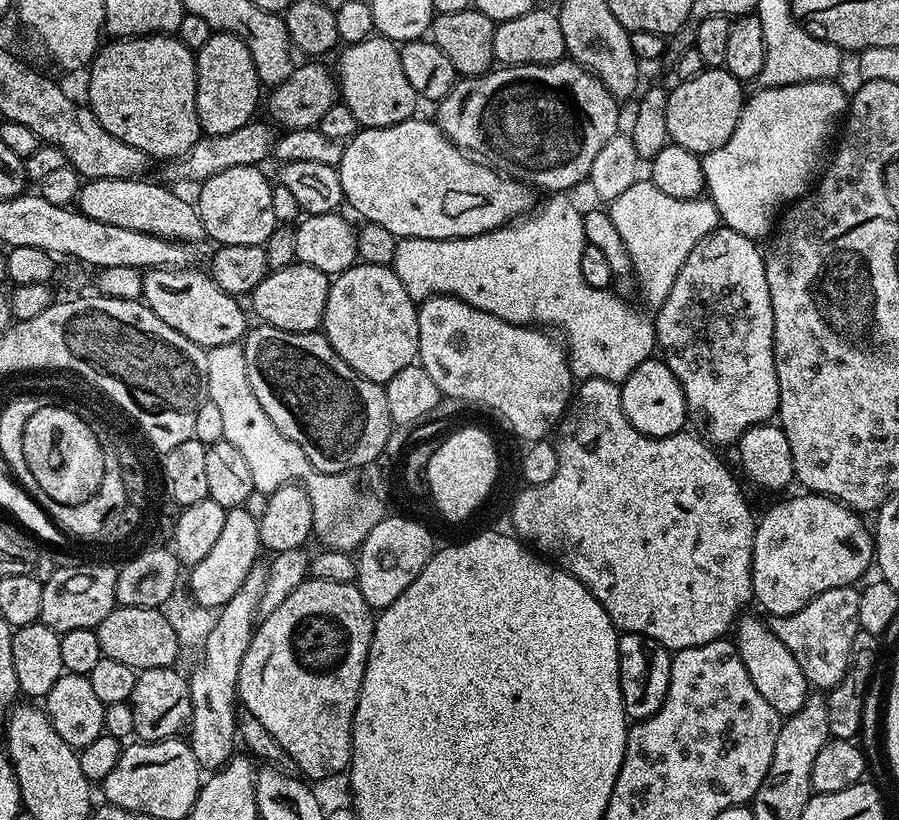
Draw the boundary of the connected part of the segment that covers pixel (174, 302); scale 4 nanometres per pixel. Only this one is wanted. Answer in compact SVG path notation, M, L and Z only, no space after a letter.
M199 267L187 268L149 268L143 273L143 303L148 305L166 326L186 334L190 342L209 350L218 346L243 341L249 331L250 323L244 317L244 308L237 297L226 294L218 282L207 271L199 272Z

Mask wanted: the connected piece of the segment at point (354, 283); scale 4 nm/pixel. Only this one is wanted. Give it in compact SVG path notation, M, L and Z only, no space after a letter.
M357 262L329 283L322 331L346 366L376 384L387 384L398 370L406 370L406 366L417 363L420 354L417 301L406 294L406 286L398 282L398 274L387 264Z

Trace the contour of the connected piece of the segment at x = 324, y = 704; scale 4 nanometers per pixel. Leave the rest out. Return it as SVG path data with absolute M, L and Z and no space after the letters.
M309 578L298 586L298 590L294 590L294 594L290 594L290 598L286 598L286 602L282 602L282 606L278 606L278 610L274 610L274 614L263 617L257 623L250 646L242 658L242 666L238 670L236 691L243 711L254 714L254 718L258 718L258 722L262 722L262 726L266 726L266 730L270 730L270 734L274 734L274 742L278 742L278 746L282 746L282 750L286 750L286 754L290 754L290 758L294 758L295 771L309 781L328 780L331 776L338 775L339 772L340 775L347 773L348 766L352 762L352 723L354 722L354 710L368 661L373 623L373 609L368 607L366 598L362 598L362 594L356 588L355 583L322 582Z

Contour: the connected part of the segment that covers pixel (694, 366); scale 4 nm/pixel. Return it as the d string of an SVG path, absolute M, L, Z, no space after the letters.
M723 226L715 228L706 238L702 238L690 250L690 258L682 262L682 270L678 270L678 278L674 278L674 286L670 286L670 294L666 294L666 302L662 302L654 312L654 323L656 326L656 346L664 364L674 370L674 378L684 391L684 397L688 403L688 411L693 417L704 423L703 435L709 444L721 446L720 444L735 445L740 436L746 430L750 430L755 424L769 423L779 413L780 391L778 390L778 374L774 362L774 306L770 302L770 286L766 282L766 270L764 269L764 257L757 241L746 238L734 230Z

